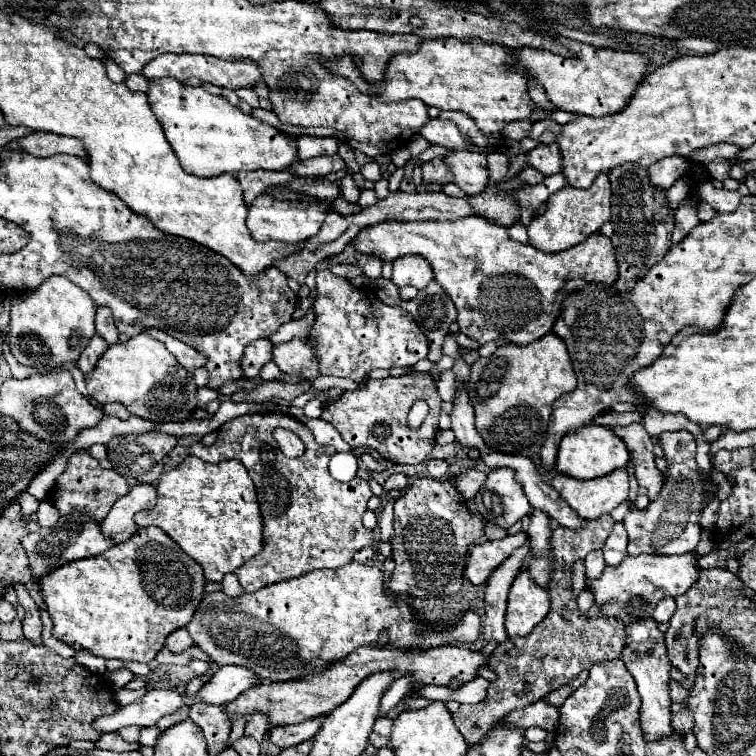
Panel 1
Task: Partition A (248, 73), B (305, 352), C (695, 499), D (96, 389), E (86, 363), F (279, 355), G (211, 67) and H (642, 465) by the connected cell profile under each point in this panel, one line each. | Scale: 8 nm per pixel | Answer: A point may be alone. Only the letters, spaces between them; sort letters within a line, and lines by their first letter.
A G
B F
C
D
E
H

